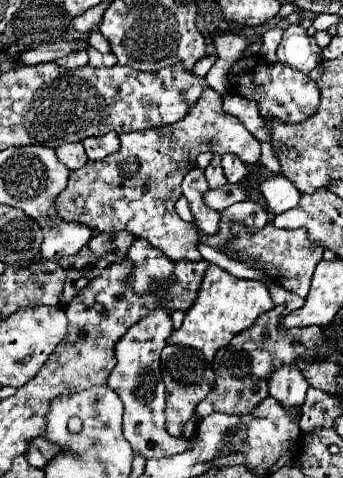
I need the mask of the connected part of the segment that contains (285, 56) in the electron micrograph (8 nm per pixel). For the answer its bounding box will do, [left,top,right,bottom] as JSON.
[276,24,322,74]

